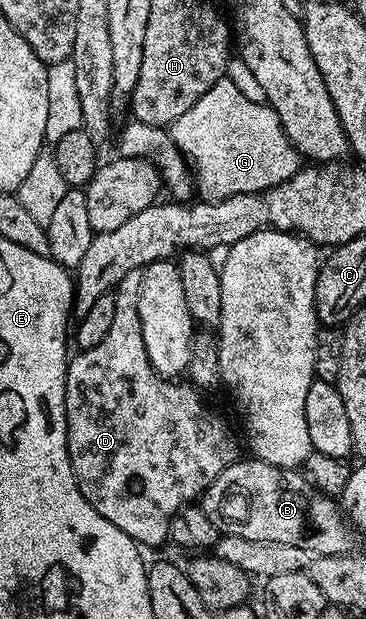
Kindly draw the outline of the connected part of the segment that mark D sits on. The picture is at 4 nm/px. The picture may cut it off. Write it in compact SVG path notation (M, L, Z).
M141 272L129 273L124 275L124 279L120 279L118 288L113 290L116 299L116 312L112 315L112 324L108 327L108 335L104 335L104 339L100 339L100 343L96 343L96 347L75 352L75 357L73 354L69 358L66 367L66 438L68 439L68 455L72 463L72 471L76 475L76 483L80 487L80 495L84 495L84 499L88 499L88 503L92 503L92 507L96 507L96 511L100 511L100 515L104 515L104 519L108 519L108 523L120 527L120 531L124 531L124 535L137 541L139 546L147 547L146 545L158 545L162 540L165 542L169 538L170 524L178 510L187 503L197 502L205 493L206 488L230 465L239 460L240 453L238 453L237 439L230 437L229 427L202 402L203 394L199 390L181 380L161 377L152 367L152 363L148 359L148 351L144 351L144 339L140 331L138 304L140 303L141 282Z

